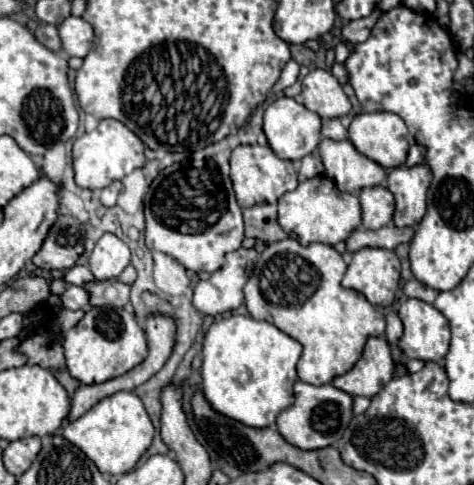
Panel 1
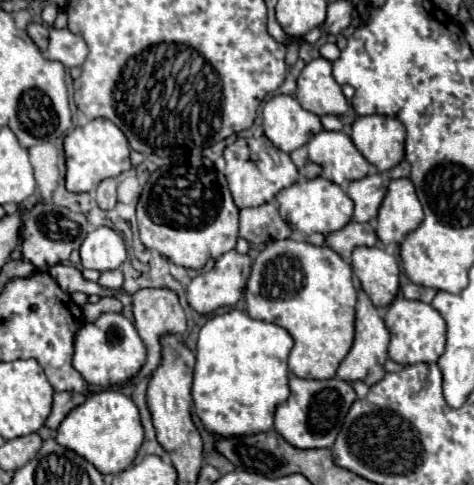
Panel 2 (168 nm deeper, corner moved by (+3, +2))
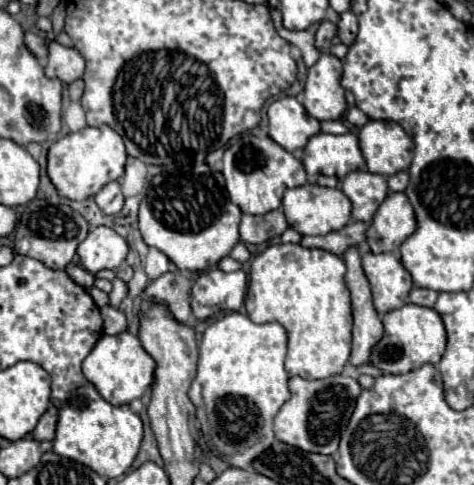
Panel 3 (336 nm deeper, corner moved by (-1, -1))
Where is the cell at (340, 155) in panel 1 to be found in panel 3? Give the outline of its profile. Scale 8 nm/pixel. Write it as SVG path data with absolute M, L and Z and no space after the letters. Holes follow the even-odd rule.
M318 133L302 149L302 163L310 175L314 173L330 175L330 165L332 165L334 175L342 179L350 171L362 169L364 157L358 147L358 137L354 133L344 133L344 135Z

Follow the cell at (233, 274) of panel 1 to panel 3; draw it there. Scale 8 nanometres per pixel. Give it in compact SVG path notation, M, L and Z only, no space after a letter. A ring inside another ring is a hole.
M210 269L202 273L192 285L192 313L198 319L208 319L218 311L238 311L246 295L246 273L224 273Z

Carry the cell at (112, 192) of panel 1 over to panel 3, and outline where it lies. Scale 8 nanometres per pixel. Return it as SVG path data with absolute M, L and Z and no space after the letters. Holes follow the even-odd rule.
M110 181L108 185L104 185L100 189L100 193L94 197L94 201L98 203L98 207L106 213L106 215L116 215L120 213L120 209L124 207L124 195L120 191L120 183L118 181Z

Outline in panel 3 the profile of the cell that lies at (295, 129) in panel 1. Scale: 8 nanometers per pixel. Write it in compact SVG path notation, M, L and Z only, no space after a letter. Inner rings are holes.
M280 97L268 107L270 137L286 151L304 149L310 137L320 133L320 121L310 117L296 97Z

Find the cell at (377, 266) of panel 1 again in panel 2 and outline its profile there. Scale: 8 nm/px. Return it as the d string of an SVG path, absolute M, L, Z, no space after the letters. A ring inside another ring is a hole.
M360 246L360 248L356 248L354 254L352 254L352 270L362 284L362 290L370 296L374 306L388 306L394 300L394 296L400 288L400 282L398 282L400 268L398 268L396 258L388 252L384 252L384 248L380 248L380 246L372 246L372 248Z

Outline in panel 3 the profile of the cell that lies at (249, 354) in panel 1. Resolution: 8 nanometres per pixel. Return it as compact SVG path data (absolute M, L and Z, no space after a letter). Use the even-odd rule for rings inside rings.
M239 311L214 321L202 335L198 375L188 395L195 406L202 433L210 443L210 451L234 467L246 467L256 453L262 453L274 441L274 417L280 405L290 397L290 375L284 369L286 343L286 329L280 323L258 325Z

